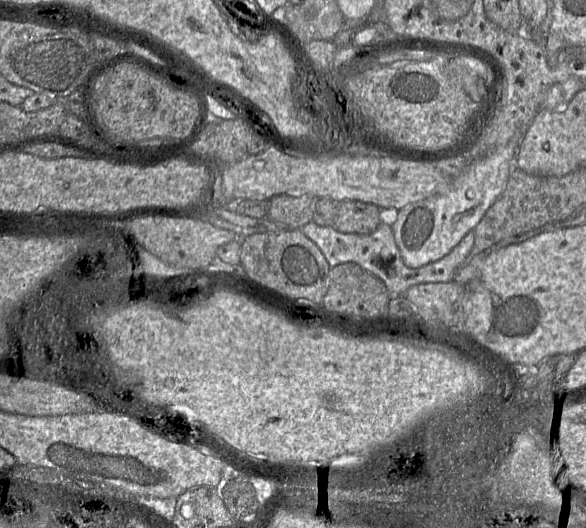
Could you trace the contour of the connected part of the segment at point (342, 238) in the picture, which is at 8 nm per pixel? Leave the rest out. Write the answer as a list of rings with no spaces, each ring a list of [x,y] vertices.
[[[313,221],[305,224],[300,230],[319,248],[330,268],[347,262],[358,264],[385,284],[391,298],[404,295],[410,287],[417,284],[452,281],[457,268],[470,254],[475,241],[475,232],[471,230],[451,252],[441,259],[418,268],[410,268],[402,260],[392,226],[385,222],[381,222],[378,228],[369,235],[343,234],[334,227],[322,227]]]

